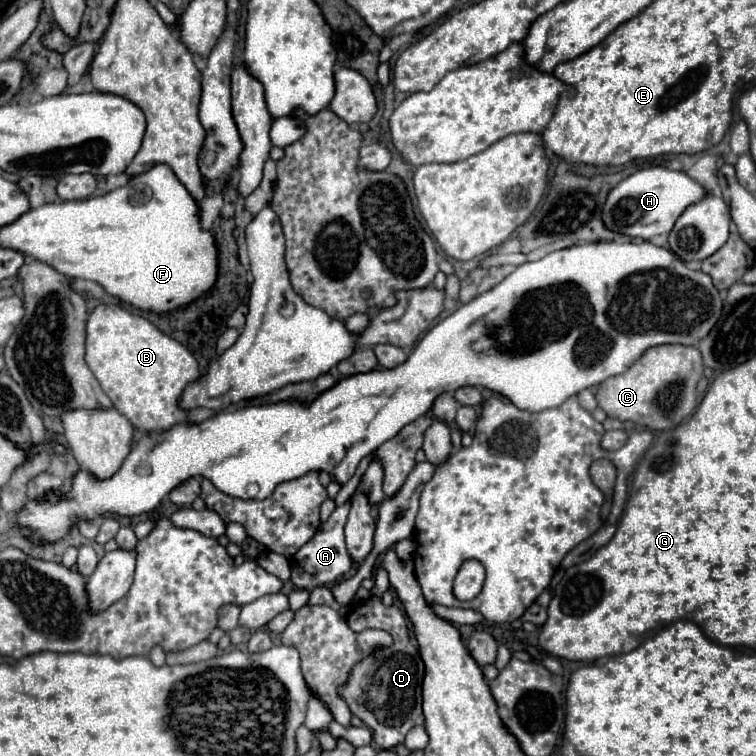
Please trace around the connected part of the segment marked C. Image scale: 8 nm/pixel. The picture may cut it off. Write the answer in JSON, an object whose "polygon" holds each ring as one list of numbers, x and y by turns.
{"polygon":[[662,344,648,348,624,374,604,380,596,390,598,406,622,422,632,420,650,430,668,430,678,426,696,408,696,384,704,366,696,346]]}

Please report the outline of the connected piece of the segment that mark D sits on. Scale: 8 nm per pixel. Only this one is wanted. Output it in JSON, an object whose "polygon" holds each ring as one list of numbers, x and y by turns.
{"polygon":[[378,596,368,598,366,602,354,604,346,616,348,626,354,632,364,628,378,628,392,636,390,648,376,648,372,654,362,658,348,674,348,680,338,686,338,694,346,700,350,712,358,716,370,730,376,746,380,750,392,750,404,742,404,736,410,728,424,724,422,714,422,678,424,662,416,644,410,640,408,620,398,606,384,606]]}

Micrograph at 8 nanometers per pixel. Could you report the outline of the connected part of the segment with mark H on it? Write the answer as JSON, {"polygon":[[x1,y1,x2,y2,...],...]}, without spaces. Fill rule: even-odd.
{"polygon":[[652,166,646,170,638,170,618,186,614,186,604,204,604,226,612,232,620,232,632,238,650,240,658,234,668,234,672,230,676,218,700,198,706,196,706,190,686,176,684,172,674,172,662,166]]}

